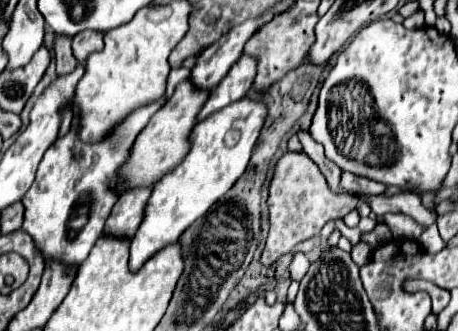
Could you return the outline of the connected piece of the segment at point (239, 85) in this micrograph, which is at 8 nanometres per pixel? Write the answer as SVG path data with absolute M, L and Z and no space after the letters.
M244 54L230 68L230 72L222 78L222 82L210 92L210 98L206 100L204 108L200 110L198 120L204 120L212 112L228 106L230 102L236 102L236 100L244 98L246 92L250 90L252 82L254 82L254 76L256 76L256 60L252 56Z

